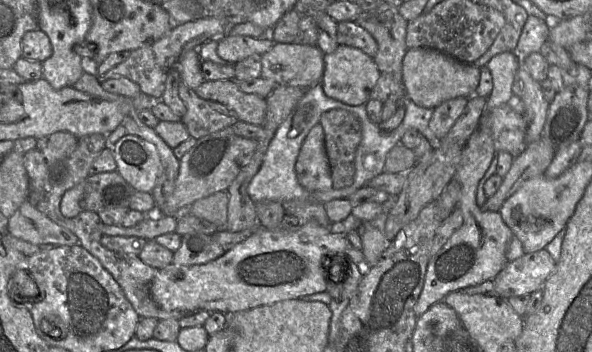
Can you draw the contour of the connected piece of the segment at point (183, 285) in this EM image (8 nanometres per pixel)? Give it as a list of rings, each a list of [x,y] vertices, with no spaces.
[[[316,221],[275,230],[257,226],[247,239],[215,260],[191,266],[170,264],[157,270],[150,285],[150,295],[165,311],[206,310],[224,314],[299,299],[325,292],[328,274],[331,282],[339,285],[341,260],[334,261],[333,256],[345,256],[351,248],[346,235],[336,234]]]

